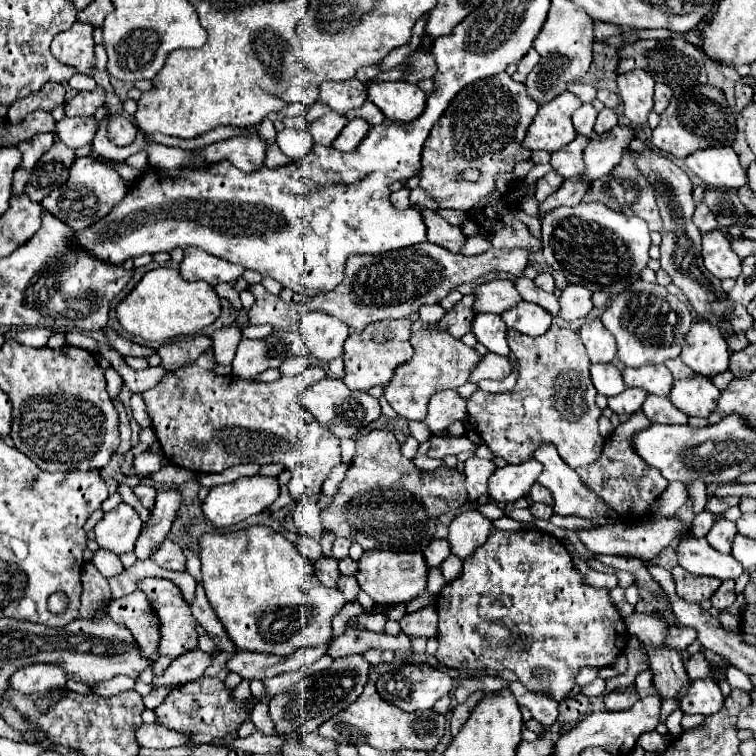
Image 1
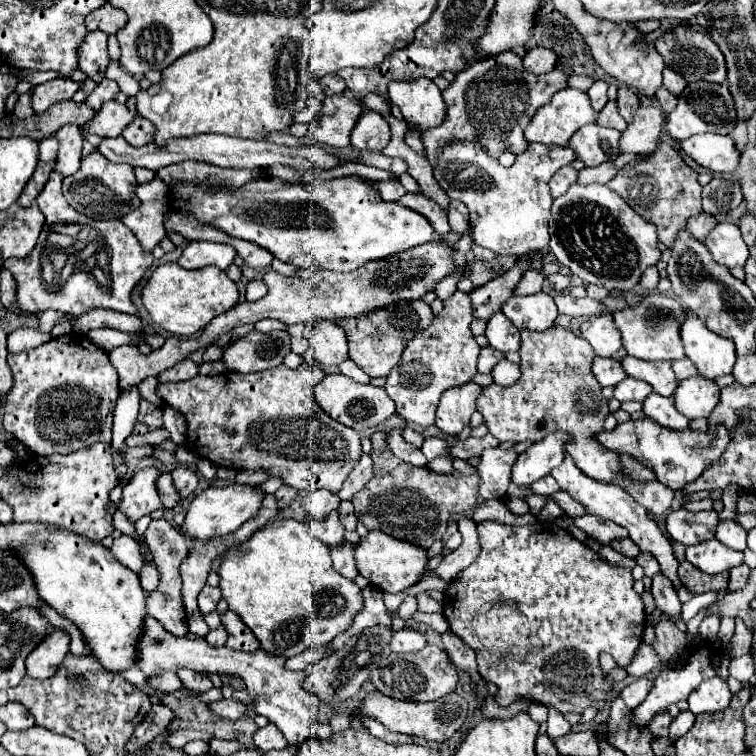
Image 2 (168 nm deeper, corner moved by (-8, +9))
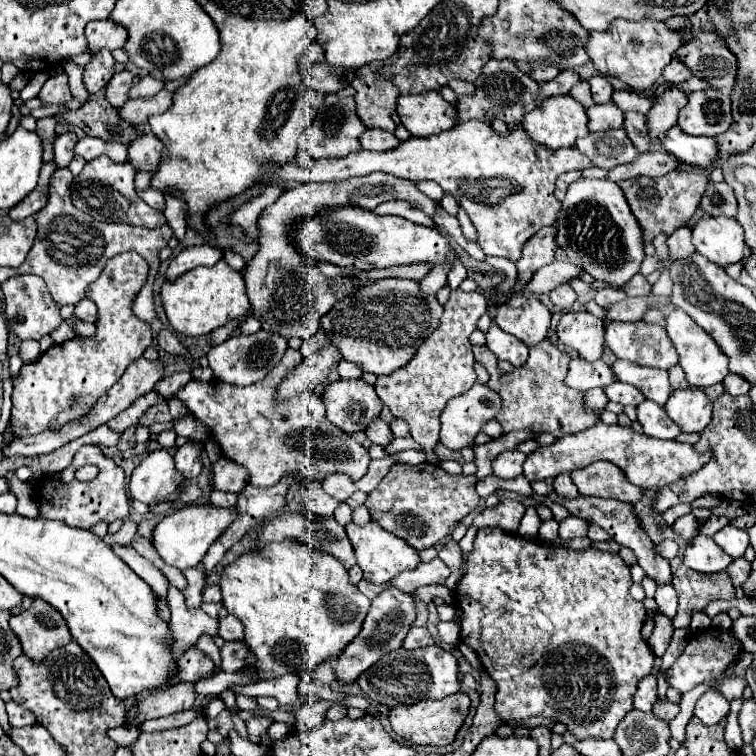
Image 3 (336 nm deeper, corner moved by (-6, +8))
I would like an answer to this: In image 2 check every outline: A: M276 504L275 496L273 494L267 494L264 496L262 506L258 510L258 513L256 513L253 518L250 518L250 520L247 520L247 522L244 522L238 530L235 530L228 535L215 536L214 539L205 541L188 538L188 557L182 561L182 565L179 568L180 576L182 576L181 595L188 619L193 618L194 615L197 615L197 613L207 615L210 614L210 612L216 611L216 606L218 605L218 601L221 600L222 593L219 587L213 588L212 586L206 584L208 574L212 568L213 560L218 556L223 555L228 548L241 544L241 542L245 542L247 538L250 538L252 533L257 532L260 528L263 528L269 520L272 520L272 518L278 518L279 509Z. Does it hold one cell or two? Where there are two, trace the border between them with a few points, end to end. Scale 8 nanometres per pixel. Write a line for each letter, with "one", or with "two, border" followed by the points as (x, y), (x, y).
A: two, border (206, 584), (196, 597), (199, 612)

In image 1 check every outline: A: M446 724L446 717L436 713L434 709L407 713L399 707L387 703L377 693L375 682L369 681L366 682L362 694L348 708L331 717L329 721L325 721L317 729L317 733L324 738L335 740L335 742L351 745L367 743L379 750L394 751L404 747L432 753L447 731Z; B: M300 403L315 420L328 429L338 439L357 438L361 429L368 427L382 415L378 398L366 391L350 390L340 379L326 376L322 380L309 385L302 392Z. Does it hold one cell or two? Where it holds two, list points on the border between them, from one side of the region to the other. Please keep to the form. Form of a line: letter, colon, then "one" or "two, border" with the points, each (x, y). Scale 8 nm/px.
A: one
B: one

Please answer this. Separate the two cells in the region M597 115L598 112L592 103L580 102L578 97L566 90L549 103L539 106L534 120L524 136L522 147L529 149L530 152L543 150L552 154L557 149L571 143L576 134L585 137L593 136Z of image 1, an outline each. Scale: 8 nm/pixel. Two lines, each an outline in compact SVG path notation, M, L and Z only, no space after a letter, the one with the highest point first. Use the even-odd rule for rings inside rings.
M566 90L549 103L539 106L524 136L522 147L530 152L543 150L552 154L571 143L577 134L572 115L582 105L578 97Z
M583 103L572 115L574 128L579 136L591 137L594 134L594 125L598 112L592 103Z

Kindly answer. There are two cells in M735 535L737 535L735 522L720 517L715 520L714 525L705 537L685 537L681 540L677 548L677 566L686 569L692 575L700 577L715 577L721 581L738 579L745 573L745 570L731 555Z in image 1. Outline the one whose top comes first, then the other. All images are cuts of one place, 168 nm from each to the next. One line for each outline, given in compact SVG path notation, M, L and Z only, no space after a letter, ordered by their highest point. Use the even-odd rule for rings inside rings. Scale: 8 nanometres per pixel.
M720 517L715 520L705 538L719 553L731 554L735 535L737 535L735 522Z
M705 537L681 540L677 548L678 565L688 573L718 580L735 580L745 573L742 565L731 554L719 553L708 544Z

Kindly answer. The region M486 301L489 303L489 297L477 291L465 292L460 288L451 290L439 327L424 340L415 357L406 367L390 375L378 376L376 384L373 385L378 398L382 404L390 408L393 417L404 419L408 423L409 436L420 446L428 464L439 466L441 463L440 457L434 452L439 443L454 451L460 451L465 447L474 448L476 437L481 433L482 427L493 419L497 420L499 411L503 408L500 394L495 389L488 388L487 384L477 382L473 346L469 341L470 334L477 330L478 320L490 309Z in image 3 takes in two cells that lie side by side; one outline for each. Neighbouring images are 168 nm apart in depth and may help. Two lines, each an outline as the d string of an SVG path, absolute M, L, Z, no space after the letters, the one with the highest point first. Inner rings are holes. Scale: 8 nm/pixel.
M460 288L451 290L439 327L424 340L415 357L406 367L390 375L378 376L373 385L378 398L390 408L393 417L408 423L409 436L420 446L428 464L439 466L441 463L434 450L441 443L440 417L443 409L453 397L468 392L477 382L473 346L469 337L477 330L480 317L490 309L486 301L489 303L489 297L477 291L465 292Z
M474 383L470 390L459 397L453 397L448 401L440 417L440 441L442 445L454 451L460 451L465 447L475 447L475 440L482 427L493 419L497 420L499 411L503 408L502 398L495 389L488 388L487 384Z

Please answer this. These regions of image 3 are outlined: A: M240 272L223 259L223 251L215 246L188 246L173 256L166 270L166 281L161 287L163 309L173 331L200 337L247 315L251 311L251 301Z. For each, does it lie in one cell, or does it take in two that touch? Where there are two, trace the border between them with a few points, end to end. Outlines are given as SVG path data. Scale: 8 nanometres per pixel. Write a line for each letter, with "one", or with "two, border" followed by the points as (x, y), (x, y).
A: two, border (222, 259), (220, 258), (212, 266), (199, 265), (191, 268), (174, 281), (166, 280)

